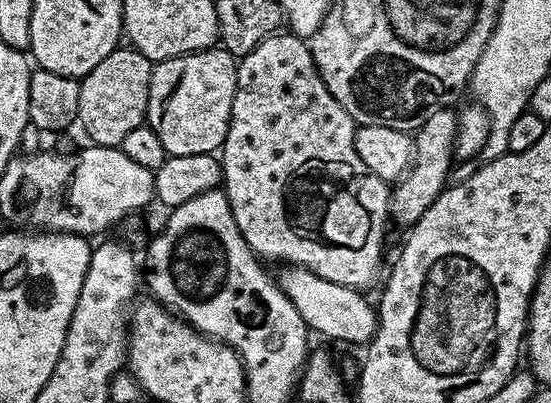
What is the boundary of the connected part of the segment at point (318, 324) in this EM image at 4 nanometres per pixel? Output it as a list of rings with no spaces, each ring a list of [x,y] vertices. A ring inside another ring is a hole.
[[[284,265],[279,268],[278,282],[280,288],[290,297],[294,309],[302,317],[309,332],[325,335],[336,343],[361,343],[367,345],[373,342],[378,331],[378,311],[368,304],[363,290],[355,287],[343,287],[334,281],[326,281],[304,267]]]

